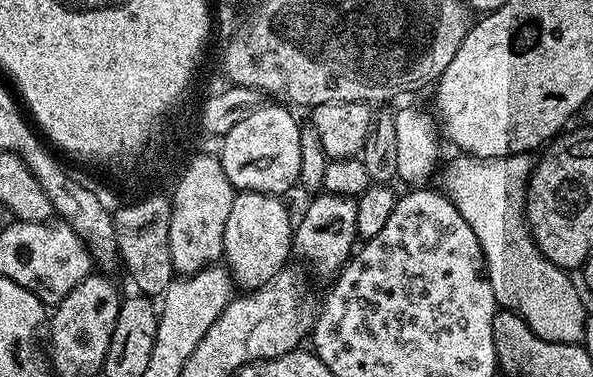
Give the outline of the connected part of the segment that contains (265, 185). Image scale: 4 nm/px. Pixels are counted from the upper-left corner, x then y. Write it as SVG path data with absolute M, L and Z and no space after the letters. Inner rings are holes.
M279 102L264 103L262 108L253 110L233 130L222 137L223 149L217 152L221 166L229 178L229 182L240 192L255 191L261 194L282 197L291 187L299 184L301 174L301 134L299 133L300 121L295 121L295 116L290 107Z

